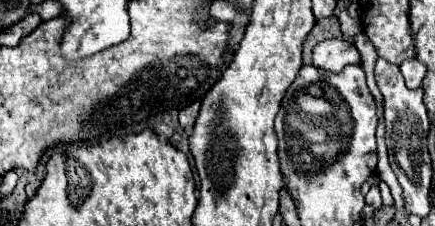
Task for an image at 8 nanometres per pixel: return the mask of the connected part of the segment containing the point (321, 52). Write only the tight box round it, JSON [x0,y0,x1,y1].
[312,39,360,73]

